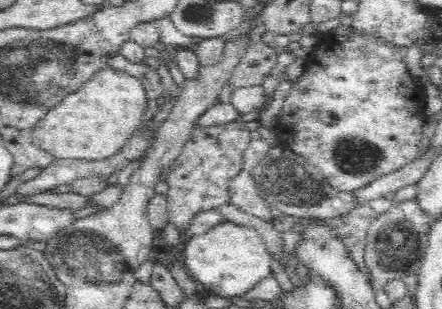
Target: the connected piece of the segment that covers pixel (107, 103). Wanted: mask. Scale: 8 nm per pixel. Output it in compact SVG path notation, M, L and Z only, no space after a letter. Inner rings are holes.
M106 67L97 71L85 85L69 93L38 121L32 132L32 142L55 158L107 159L120 153L127 145L135 134L145 107L146 96L141 81Z

